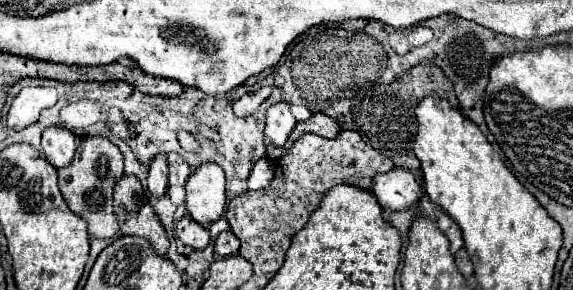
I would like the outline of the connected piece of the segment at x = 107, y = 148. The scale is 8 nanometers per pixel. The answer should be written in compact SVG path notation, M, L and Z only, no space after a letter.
M82 137L70 165L58 169L58 185L68 207L86 219L90 237L110 239L118 231L118 221L112 211L112 191L122 177L122 153L106 137Z

